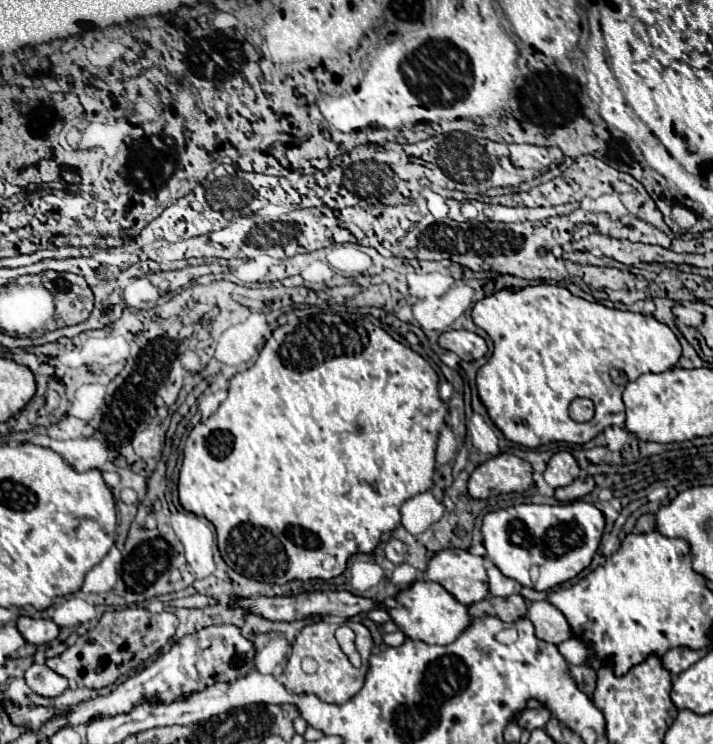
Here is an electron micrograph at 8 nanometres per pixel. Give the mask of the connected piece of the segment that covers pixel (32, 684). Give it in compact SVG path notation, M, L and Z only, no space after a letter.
M34 663L26 673L24 679L28 683L28 687L42 695L42 697L58 697L60 693L64 693L64 689L68 687L68 679L54 673L50 667L46 665L38 665Z

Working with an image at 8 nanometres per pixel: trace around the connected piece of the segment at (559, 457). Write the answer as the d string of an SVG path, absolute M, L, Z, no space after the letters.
M560 451L560 453L552 455L548 465L546 465L546 471L544 471L546 483L552 485L554 489L560 487L560 485L572 483L580 473L580 467L578 467L576 459L572 455L562 455L562 453L566 453L566 451Z

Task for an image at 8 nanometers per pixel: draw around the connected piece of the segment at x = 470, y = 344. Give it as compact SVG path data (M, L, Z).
M446 331L440 335L438 345L454 351L464 361L476 361L486 355L486 341L472 331Z

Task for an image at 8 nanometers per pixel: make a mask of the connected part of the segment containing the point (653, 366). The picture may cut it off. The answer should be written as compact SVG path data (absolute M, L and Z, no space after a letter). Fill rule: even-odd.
M546 283L524 287L520 291L504 289L488 295L474 305L472 319L490 335L494 343L492 357L478 369L476 375L480 401L488 409L490 421L504 433L508 441L530 449L552 441L582 445L592 441L604 427L622 427L626 419L622 403L624 387L612 381L610 369L622 369L626 379L636 379L644 373L658 373L658 369L672 369L682 353L678 337L670 331L670 327L656 321L652 315L608 309L600 303L590 303L586 299L574 297L564 287ZM576 397L586 397L594 403L596 413L588 423L576 423L568 415L568 405Z

